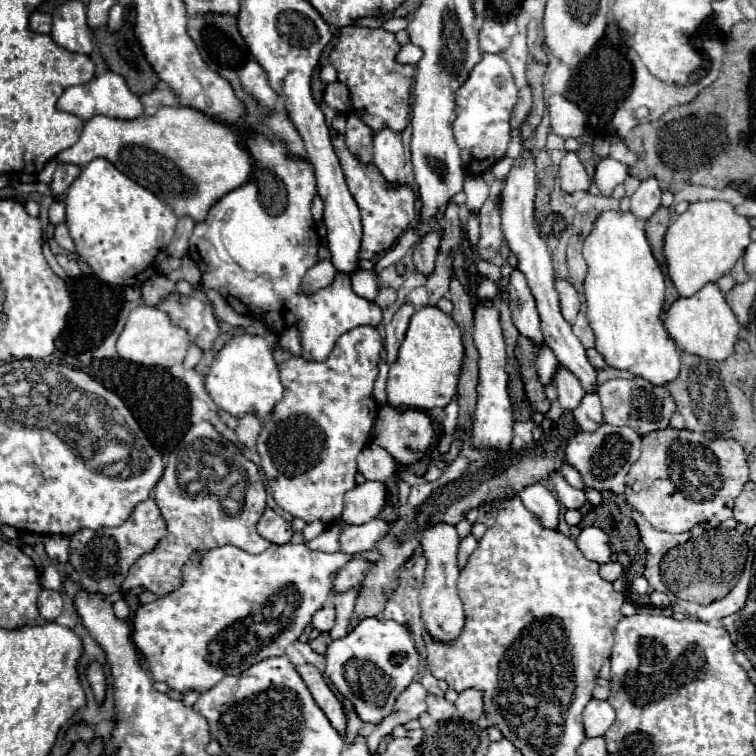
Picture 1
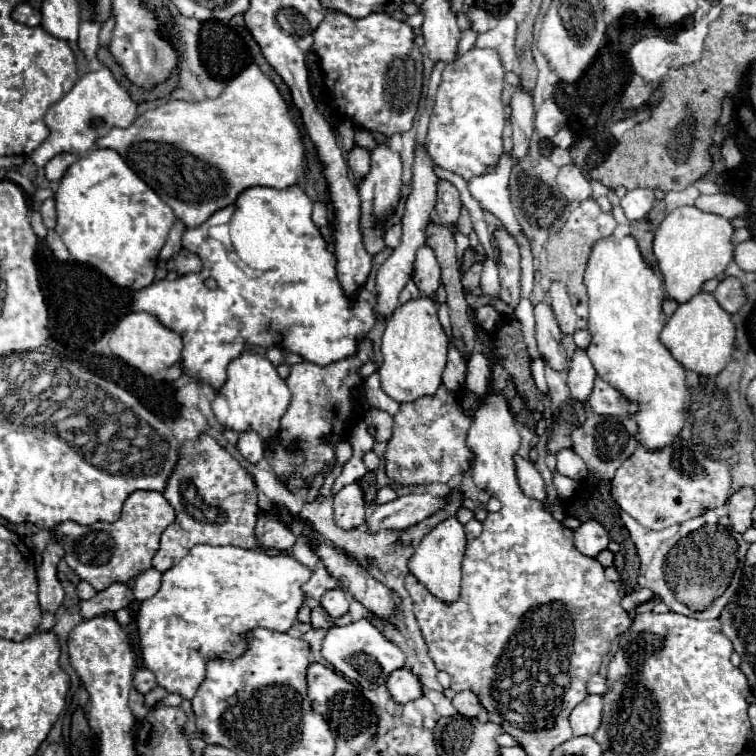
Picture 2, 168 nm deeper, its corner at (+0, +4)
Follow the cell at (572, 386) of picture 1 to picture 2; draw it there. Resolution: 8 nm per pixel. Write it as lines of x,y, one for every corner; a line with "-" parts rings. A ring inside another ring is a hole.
547,301
535,305
535,339
541,355
553,369
567,369
567,353
561,345
563,333
559,333
555,315

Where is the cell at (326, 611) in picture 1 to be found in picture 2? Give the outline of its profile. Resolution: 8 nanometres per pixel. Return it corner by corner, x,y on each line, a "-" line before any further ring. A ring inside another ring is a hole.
331,589
321,597
321,605
327,609
327,613
335,619
345,613
349,613
349,597
343,593
343,589

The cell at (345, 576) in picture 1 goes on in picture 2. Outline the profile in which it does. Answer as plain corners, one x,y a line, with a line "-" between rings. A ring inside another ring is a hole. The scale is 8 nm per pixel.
317,565
315,571
313,571
313,575
311,575
311,579
301,585
301,591
303,591
303,595
305,595
307,601
309,601
309,599
311,599
311,601
319,601
321,595
323,595
327,589
337,589
337,587
339,587
339,581
335,581
335,579
327,573
327,569
325,569
323,565

